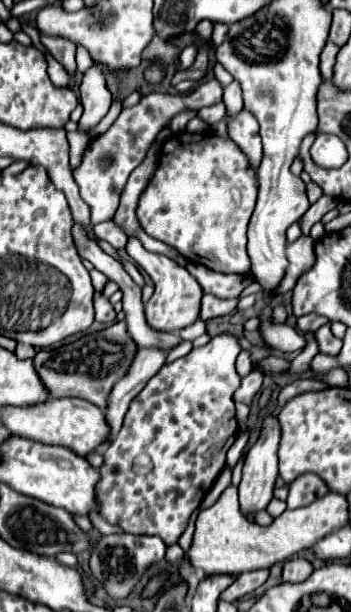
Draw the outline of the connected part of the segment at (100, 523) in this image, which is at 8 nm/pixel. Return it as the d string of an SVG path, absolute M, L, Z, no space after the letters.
M91 511L87 516L92 521L94 528L102 534L124 533L119 526L109 524L99 513L95 511Z

